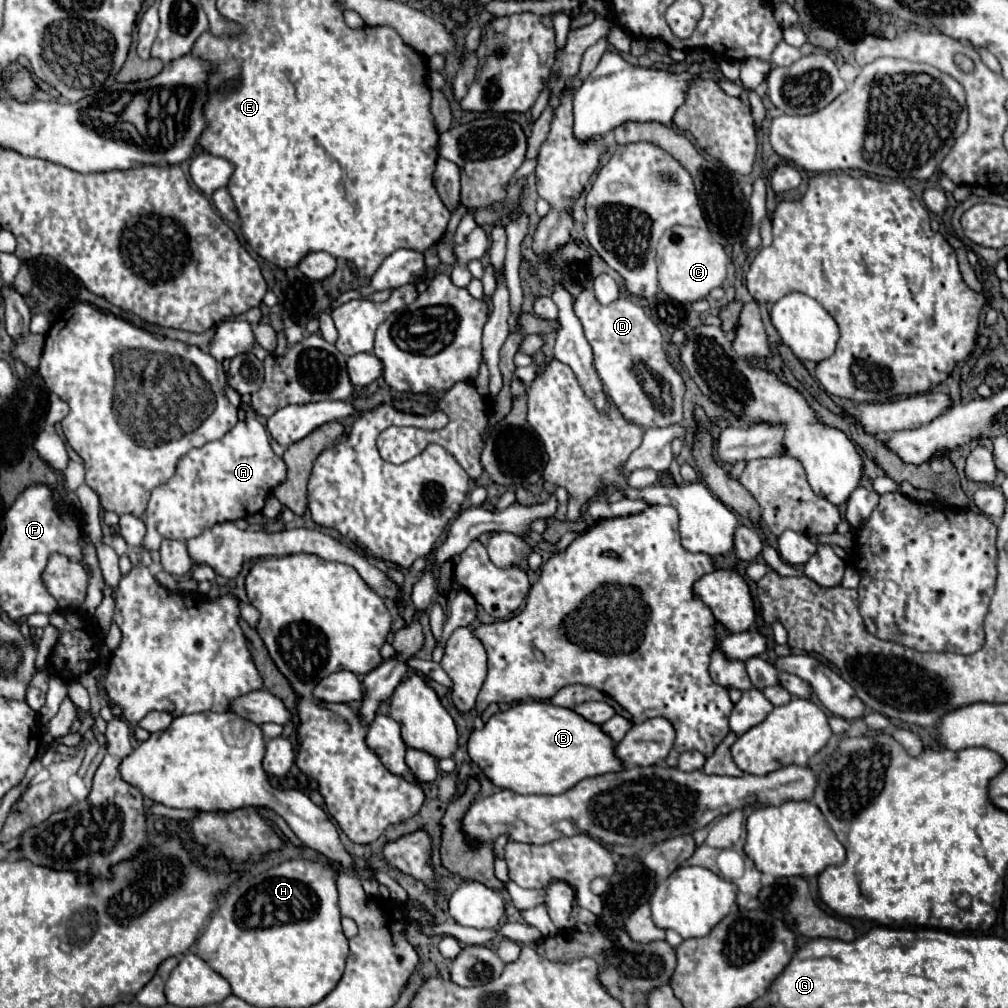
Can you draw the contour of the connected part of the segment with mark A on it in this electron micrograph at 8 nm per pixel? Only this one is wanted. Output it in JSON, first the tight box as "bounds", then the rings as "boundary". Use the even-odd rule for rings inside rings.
{"bounds":[144,417,286,551],"boundary":[[[246,417],[222,439],[208,441],[206,445],[188,451],[188,455],[180,459],[176,475],[152,491],[150,509],[144,513],[148,529],[144,547],[158,551],[164,539],[186,541],[190,537],[198,537],[204,529],[210,529],[216,523],[246,519],[262,511],[272,489],[284,483],[284,479],[286,463],[282,457],[274,455],[266,427],[258,419]]]}

